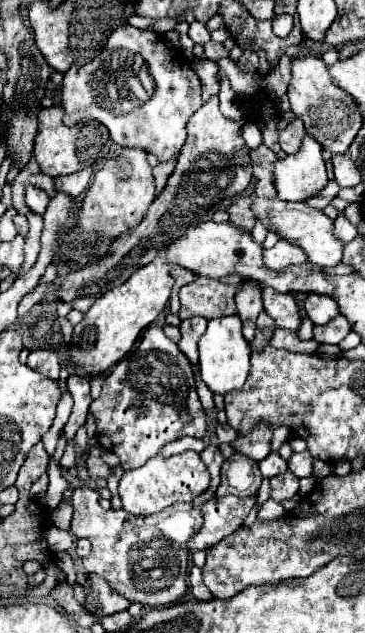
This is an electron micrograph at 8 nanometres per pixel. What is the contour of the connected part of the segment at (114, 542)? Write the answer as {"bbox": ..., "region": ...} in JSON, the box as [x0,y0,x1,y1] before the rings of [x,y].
{"bbox":[71,472,219,606],"region":[[[211,472],[213,484],[207,492],[187,504],[173,504],[159,514],[131,516],[123,508],[103,510],[99,506],[99,494],[91,488],[75,488],[73,492],[73,520],[71,532],[77,538],[91,540],[91,554],[83,558],[85,572],[103,576],[113,590],[123,594],[129,602],[143,606],[167,606],[177,602],[187,590],[189,572],[189,538],[201,528],[201,504],[215,496],[219,486],[219,474]]]}

